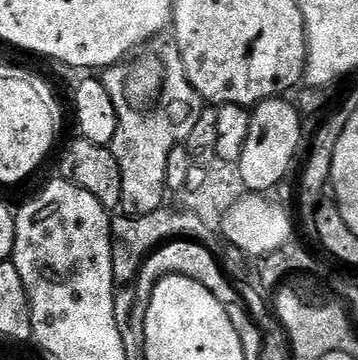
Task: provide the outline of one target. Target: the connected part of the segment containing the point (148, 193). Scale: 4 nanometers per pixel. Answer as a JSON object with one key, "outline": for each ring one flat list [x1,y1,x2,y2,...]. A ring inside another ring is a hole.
{"outline":[[174,66,165,69,163,88,156,105,152,110,135,106,124,87,125,75,112,74,106,78,106,85,110,92,110,100,114,100,114,108,118,116,118,128,114,132,114,140,110,149,114,152,114,160,118,160,118,168,122,171,122,210,125,215,134,217,146,216,147,213,154,213,165,205,164,194,166,195,166,160,168,154,178,145,183,145,189,138,191,130,194,129,196,121,202,116,206,103,201,94,192,87,189,78,186,76,183,67]]}

